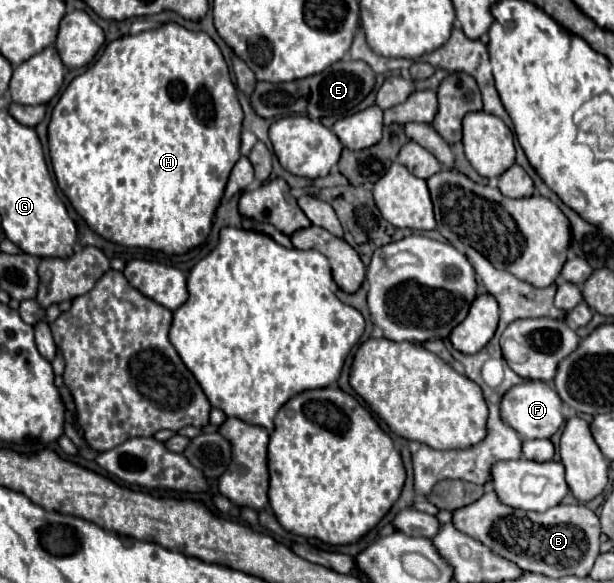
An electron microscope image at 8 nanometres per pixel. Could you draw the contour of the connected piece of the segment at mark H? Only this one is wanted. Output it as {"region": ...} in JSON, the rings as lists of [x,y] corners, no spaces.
{"region":[[[163,24],[157,30],[147,30],[141,34],[129,34],[123,38],[113,40],[101,58],[81,76],[77,76],[61,94],[51,122],[49,122],[49,156],[53,164],[53,172],[57,178],[59,188],[69,198],[77,214],[87,222],[87,226],[99,234],[101,238],[127,246],[127,248],[149,248],[159,250],[163,254],[185,254],[199,244],[205,242],[211,222],[215,216],[215,210],[221,202],[227,178],[235,166],[235,162],[241,158],[239,146],[241,146],[241,122],[243,122],[243,110],[239,106],[237,110],[237,90],[231,82],[227,62],[223,58],[221,64],[221,50],[219,46],[205,34],[205,32],[191,32],[179,24]]]}

